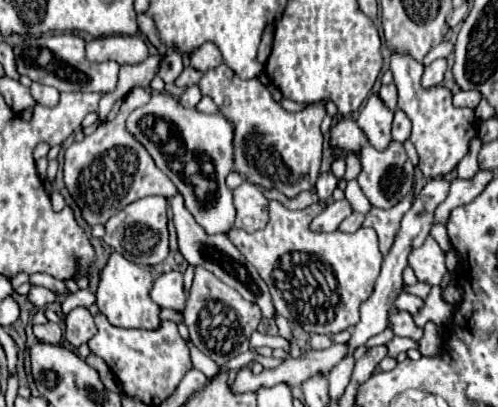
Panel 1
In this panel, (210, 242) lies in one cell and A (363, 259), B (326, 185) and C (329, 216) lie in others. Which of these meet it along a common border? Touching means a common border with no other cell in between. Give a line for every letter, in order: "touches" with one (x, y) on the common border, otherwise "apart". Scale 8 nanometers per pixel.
A: touches (256, 270)
B: apart
C: apart

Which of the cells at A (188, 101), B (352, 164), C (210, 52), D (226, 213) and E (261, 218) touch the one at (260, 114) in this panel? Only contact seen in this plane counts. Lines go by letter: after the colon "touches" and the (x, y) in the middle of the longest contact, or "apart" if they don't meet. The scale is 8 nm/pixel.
A: touches (200, 90)
B: apart
C: touches (212, 67)
D: touches (232, 137)
E: touches (251, 183)

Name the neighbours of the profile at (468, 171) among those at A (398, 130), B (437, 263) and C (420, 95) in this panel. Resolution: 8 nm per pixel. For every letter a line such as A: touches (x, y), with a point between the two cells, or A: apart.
A: apart
B: apart
C: touches (467, 151)

